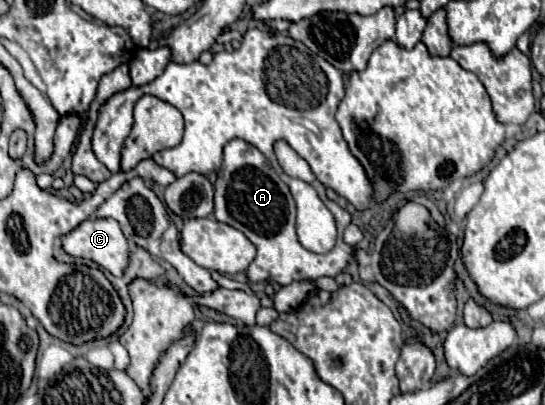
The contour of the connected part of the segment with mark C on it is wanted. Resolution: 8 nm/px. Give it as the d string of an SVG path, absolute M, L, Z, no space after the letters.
M88 218L62 236L62 248L70 256L88 258L122 276L128 264L128 244L120 224L112 218Z

